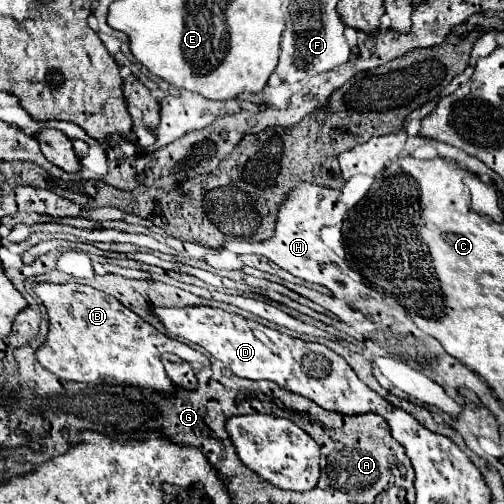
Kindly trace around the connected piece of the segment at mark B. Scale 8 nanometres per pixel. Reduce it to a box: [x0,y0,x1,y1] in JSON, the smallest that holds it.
[33,282,209,392]

